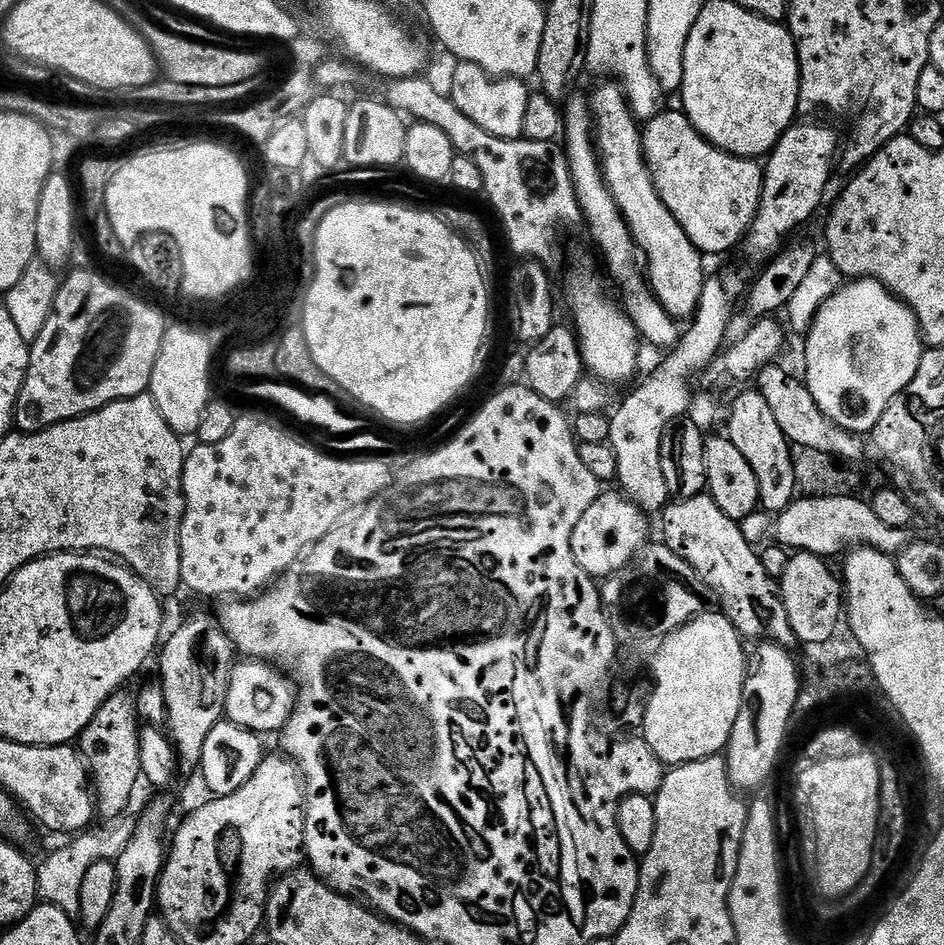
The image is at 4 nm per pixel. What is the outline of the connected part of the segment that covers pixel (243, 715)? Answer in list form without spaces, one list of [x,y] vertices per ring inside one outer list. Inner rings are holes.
[[[240,662],[233,667],[224,711],[227,719],[257,734],[279,733],[296,708],[298,689],[281,669],[267,662]]]

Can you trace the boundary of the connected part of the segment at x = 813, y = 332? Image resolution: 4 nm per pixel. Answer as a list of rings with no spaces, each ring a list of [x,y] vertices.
[[[859,278],[845,283],[820,307],[803,344],[805,368],[802,379],[814,402],[818,402],[818,410],[826,414],[830,423],[857,434],[871,434],[876,429],[890,402],[894,402],[894,398],[910,386],[914,374],[918,374],[920,359],[926,351],[920,323],[911,308],[882,286],[882,282]]]

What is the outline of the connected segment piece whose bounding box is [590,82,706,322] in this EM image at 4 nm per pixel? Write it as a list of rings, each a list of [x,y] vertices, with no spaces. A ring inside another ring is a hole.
[[[600,82],[593,92],[590,92],[590,107],[594,121],[594,143],[596,155],[600,158],[600,172],[604,175],[604,184],[610,190],[618,210],[624,215],[624,221],[628,223],[630,234],[640,247],[642,259],[646,265],[648,282],[652,286],[652,292],[658,298],[658,302],[674,317],[677,322],[691,321],[696,315],[696,307],[702,298],[702,290],[706,279],[704,272],[705,257],[690,242],[686,230],[666,210],[662,198],[658,194],[652,179],[648,174],[648,163],[644,161],[644,142],[642,139],[641,125],[632,117],[632,111],[628,109],[628,100],[624,91],[615,82]]]

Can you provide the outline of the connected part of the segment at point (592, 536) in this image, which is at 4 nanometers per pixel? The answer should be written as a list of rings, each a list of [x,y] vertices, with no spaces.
[[[616,490],[605,491],[582,514],[582,522],[574,526],[572,553],[580,569],[590,577],[607,578],[632,563],[649,543],[648,520],[646,513],[627,496]]]

